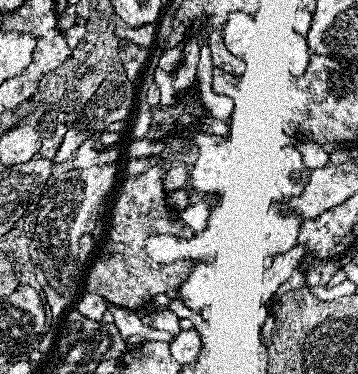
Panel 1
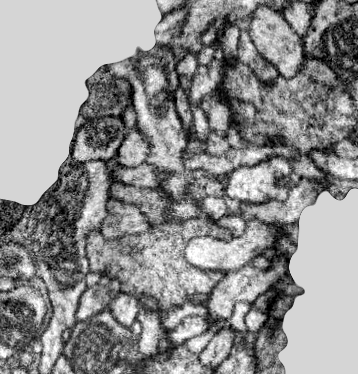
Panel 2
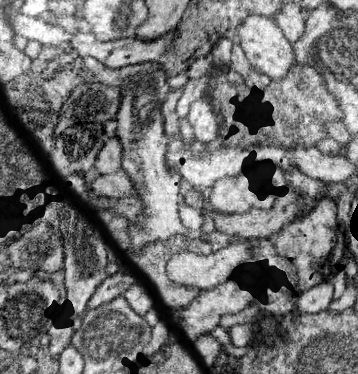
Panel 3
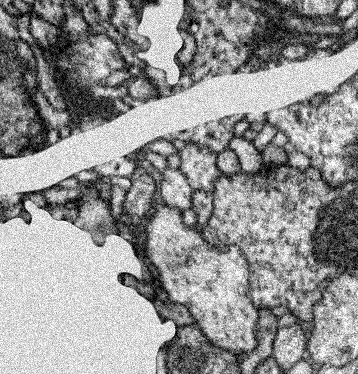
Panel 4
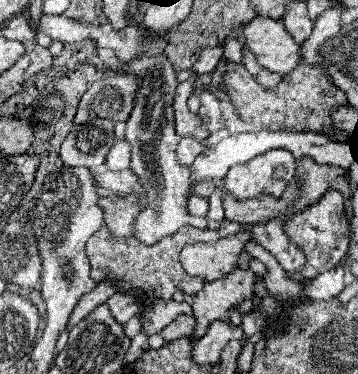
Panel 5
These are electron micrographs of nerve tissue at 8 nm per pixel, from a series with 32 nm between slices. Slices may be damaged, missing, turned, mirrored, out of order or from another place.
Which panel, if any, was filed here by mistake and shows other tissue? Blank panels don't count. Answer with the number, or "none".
4

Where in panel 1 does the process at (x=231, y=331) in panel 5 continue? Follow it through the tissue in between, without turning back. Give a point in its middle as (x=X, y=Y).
(x=185, y=351)

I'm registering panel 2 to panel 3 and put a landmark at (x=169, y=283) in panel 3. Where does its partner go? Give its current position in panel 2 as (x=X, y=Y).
(x=188, y=269)

